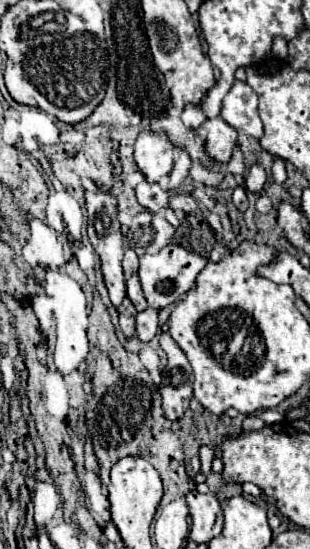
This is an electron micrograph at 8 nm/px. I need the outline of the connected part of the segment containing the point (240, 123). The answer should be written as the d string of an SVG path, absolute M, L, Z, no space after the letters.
M236 82L222 102L220 116L238 132L260 140L264 136L262 120L258 116L258 96L248 84Z

